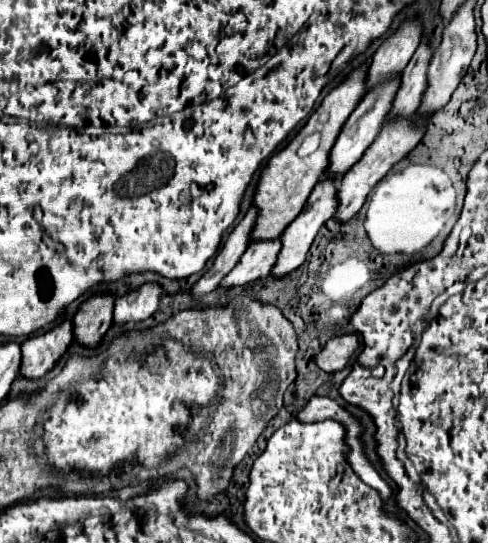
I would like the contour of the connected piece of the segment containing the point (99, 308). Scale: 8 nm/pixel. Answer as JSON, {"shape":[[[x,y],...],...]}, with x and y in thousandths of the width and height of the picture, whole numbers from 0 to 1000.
{"shape":[[[201,540],[164,562],[148,595],[152,617],[168,635],[201,635],[209,617],[225,606],[234,591],[234,551],[230,540]]]}

